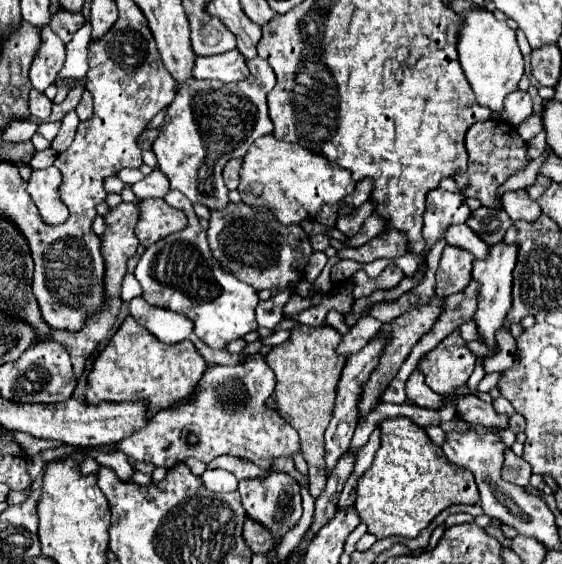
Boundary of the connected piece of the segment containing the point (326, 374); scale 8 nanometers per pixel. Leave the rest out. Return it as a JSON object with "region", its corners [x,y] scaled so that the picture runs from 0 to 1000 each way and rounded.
{"region":[[[528,578],[518,585],[518,596],[511,606],[482,617],[472,631],[472,642],[479,645],[479,652],[489,660],[493,670],[493,684],[486,695],[486,706],[493,713],[493,730],[496,738],[504,738],[504,745],[511,745],[528,766],[532,766],[532,780],[536,780],[536,805],[546,816],[550,826],[550,872],[557,883],[568,883],[575,865],[578,865],[578,798],[575,798],[575,766],[582,759],[582,748],[589,745],[589,730],[593,730],[593,716],[596,716],[596,688],[607,667],[607,656],[614,649],[614,635],[596,628],[596,617],[607,603],[607,592],[600,585],[593,585],[589,578]]]}

